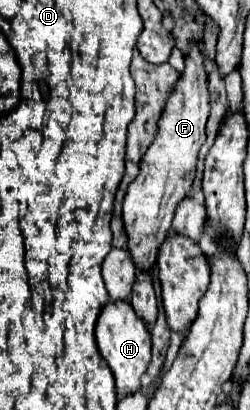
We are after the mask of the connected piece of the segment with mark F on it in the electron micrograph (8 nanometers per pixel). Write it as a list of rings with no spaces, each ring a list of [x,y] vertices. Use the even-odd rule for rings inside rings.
[[[191,42],[191,50],[185,54],[185,70],[181,72],[179,82],[175,82],[167,98],[167,106],[163,108],[163,114],[159,118],[155,142],[151,142],[147,154],[143,154],[143,162],[139,162],[139,178],[131,182],[127,198],[123,200],[123,222],[125,232],[129,236],[127,248],[131,252],[135,266],[147,268],[137,270],[131,292],[131,304],[137,316],[141,316],[149,326],[153,326],[157,320],[157,300],[149,270],[157,260],[159,246],[167,238],[167,230],[171,228],[177,204],[189,194],[191,184],[195,180],[197,156],[207,140],[205,136],[207,118],[209,118],[209,78],[205,72],[205,50],[203,46],[195,46],[195,42]]]

